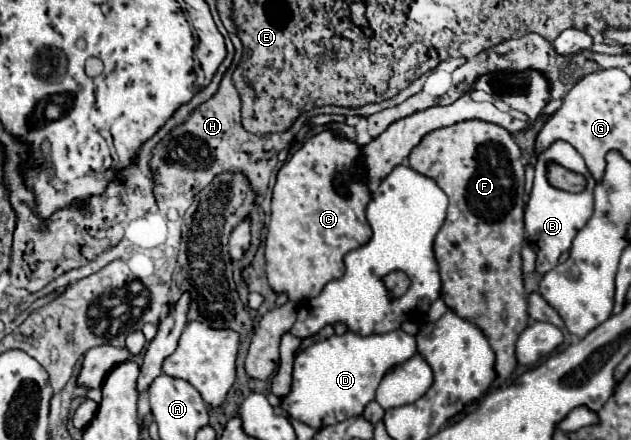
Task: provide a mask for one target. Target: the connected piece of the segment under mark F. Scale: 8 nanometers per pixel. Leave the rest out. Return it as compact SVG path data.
M465 120L447 128L429 132L409 154L409 168L429 176L449 196L447 222L435 238L435 258L441 274L441 298L461 318L473 322L485 332L497 360L497 380L493 386L505 382L517 366L515 340L527 328L527 296L523 288L521 246L523 246L523 212L525 212L525 166L515 138L501 126L483 120Z

